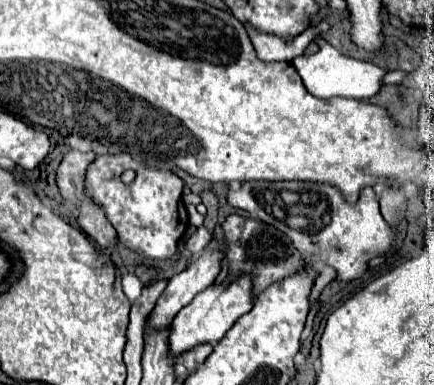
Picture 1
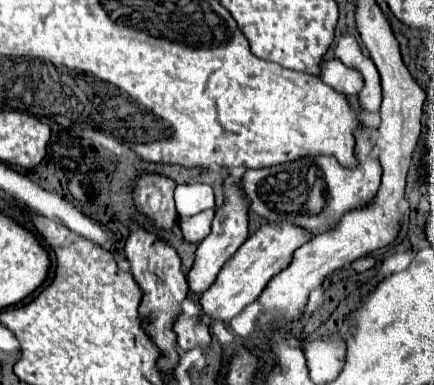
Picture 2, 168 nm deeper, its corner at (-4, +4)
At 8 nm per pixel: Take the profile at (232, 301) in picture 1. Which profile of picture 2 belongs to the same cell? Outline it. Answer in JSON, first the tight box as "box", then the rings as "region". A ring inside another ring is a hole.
{"box":[199,225,309,323],"region":[[[263,225],[255,235],[251,235],[245,241],[245,245],[237,249],[235,257],[231,257],[231,261],[223,265],[213,285],[201,295],[199,319],[219,319],[223,323],[231,323],[233,317],[237,317],[249,303],[253,303],[259,297],[269,279],[277,275],[281,269],[285,269],[285,265],[291,261],[291,253],[299,245],[309,241],[309,237],[309,233],[303,233],[303,229],[293,229],[293,225],[277,225],[277,229],[273,229],[273,225]]]}

